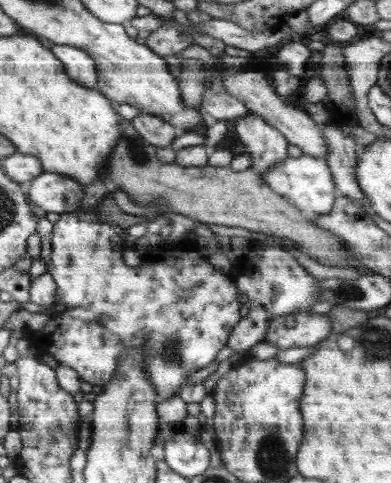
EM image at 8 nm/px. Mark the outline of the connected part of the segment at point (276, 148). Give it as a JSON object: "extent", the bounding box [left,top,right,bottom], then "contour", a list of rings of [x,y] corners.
{"extent":[235,112,288,176],"contour":[[[249,112],[249,115],[235,121],[235,132],[251,155],[250,168],[259,176],[263,176],[275,162],[288,156],[286,137],[275,127],[267,124],[263,117]]]}

